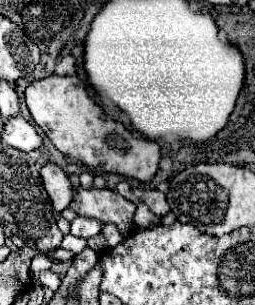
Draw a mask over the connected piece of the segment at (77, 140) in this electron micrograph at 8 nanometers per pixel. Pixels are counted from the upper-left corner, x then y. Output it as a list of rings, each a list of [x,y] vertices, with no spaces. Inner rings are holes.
[[[51,75],[33,81],[25,89],[25,103],[35,119],[35,123],[45,131],[51,143],[63,155],[81,161],[97,173],[119,173],[147,183],[155,177],[161,161],[159,145],[145,137],[135,137],[123,123],[113,121],[105,111],[89,97],[87,83],[79,75]],[[111,141],[111,145],[109,145]]]

